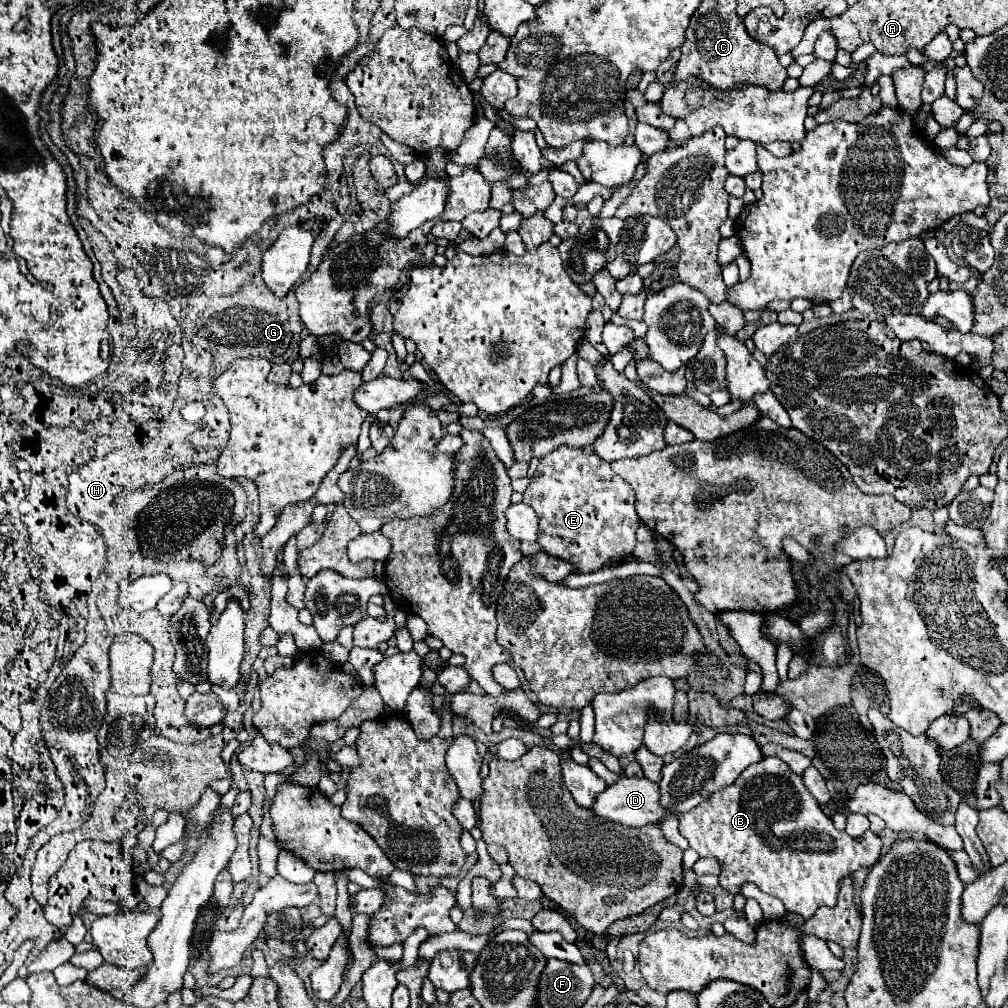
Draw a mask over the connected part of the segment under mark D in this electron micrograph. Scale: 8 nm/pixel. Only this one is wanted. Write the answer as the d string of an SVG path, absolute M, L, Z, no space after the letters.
M621 776L615 784L607 786L601 794L597 794L591 812L595 816L619 822L623 826L645 826L645 824L657 824L657 820L665 818L669 812L657 804L659 800L659 788L651 780L645 778L627 778Z

